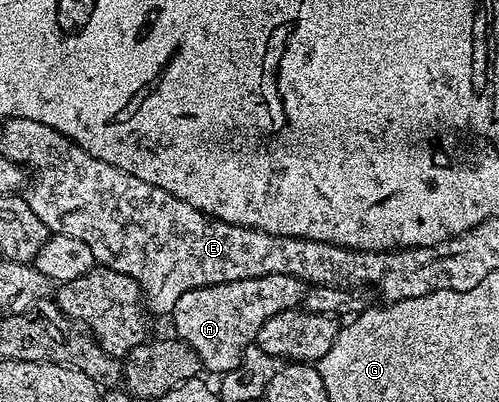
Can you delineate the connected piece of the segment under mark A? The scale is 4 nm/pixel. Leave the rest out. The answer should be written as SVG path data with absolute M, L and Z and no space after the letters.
M263 275L255 279L239 279L231 283L219 283L211 287L199 287L195 291L186 291L179 295L179 303L175 303L171 314L173 320L172 332L195 355L199 355L202 366L210 369L214 375L220 375L231 371L231 367L239 367L239 359L248 351L249 346L254 344L259 335L259 327L271 319L271 315L279 315L288 309L296 309L304 302L306 284L295 275Z

